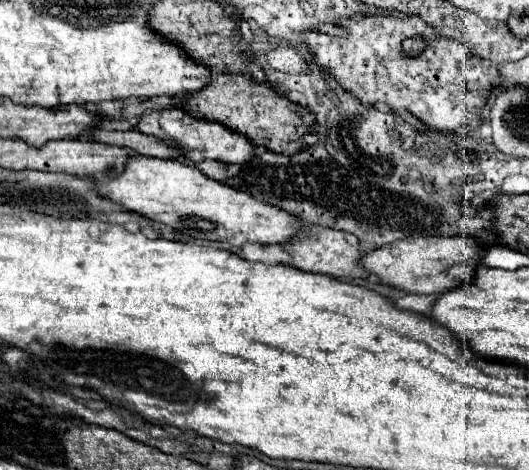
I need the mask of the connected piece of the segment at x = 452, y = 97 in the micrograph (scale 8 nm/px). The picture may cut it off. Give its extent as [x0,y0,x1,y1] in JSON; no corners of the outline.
[306,16,500,130]

